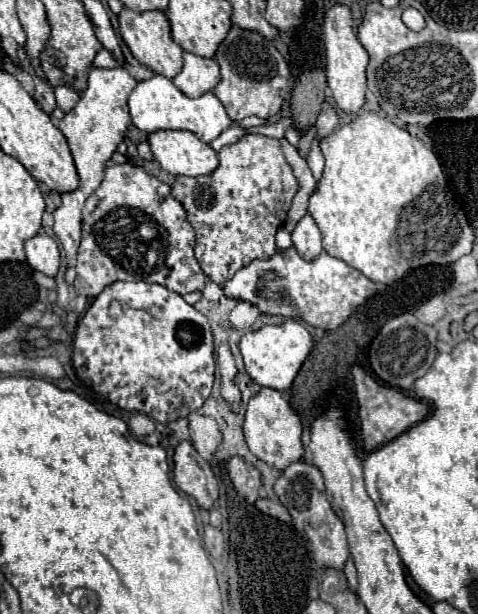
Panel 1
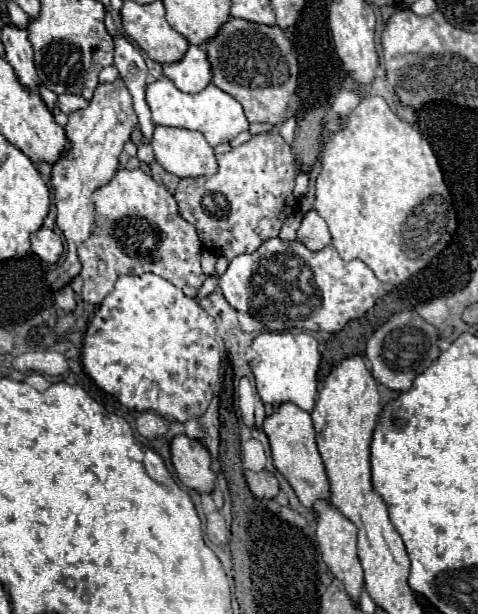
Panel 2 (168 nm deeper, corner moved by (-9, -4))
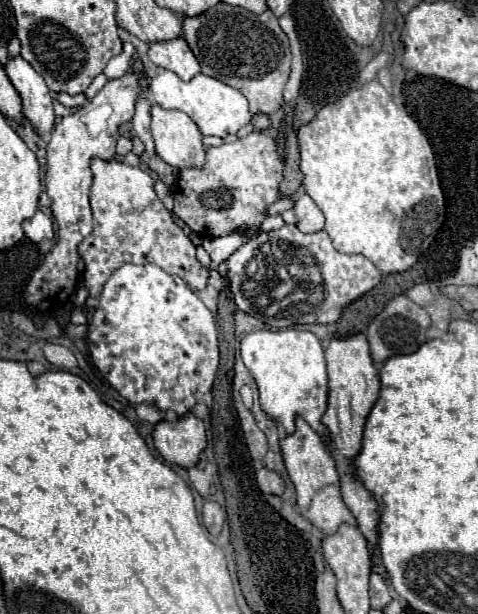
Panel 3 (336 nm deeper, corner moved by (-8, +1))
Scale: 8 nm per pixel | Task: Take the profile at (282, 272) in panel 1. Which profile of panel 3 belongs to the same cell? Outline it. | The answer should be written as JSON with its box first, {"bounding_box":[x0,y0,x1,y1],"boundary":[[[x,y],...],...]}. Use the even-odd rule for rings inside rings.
{"bounding_box":[219,225,381,329],"boundary":[[[283,225],[281,229],[261,233],[239,247],[227,261],[219,265],[219,269],[223,265],[227,271],[223,277],[229,279],[235,305],[275,329],[303,323],[335,323],[349,303],[365,295],[381,281],[381,271],[367,257],[343,255],[333,247],[325,231],[301,233],[295,225]],[[277,267],[285,267],[295,283],[289,295],[285,295],[279,303],[277,295],[273,295],[279,283]]]}

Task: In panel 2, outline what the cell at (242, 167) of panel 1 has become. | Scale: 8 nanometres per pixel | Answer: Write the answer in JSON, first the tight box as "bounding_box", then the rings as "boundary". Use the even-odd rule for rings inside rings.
{"bounding_box":[174,132,298,262],"boundary":[[[278,132],[256,134],[246,144],[232,148],[226,154],[218,154],[218,172],[210,178],[182,178],[174,198],[178,202],[180,214],[188,220],[200,236],[200,242],[206,250],[214,250],[216,256],[224,256],[232,262],[240,254],[256,252],[266,240],[276,238],[284,220],[296,212],[298,200],[294,198],[294,178],[298,174],[298,166],[290,146],[282,140]]]}

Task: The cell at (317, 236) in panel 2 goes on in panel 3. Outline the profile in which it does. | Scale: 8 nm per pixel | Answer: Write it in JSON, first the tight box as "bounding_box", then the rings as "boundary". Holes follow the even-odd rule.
{"bounding_box":[293,193,325,233],"boundary":[[[301,193],[301,195],[295,199],[293,211],[295,211],[295,215],[297,215],[297,227],[299,227],[303,233],[315,233],[315,231],[321,231],[321,229],[323,229],[325,217],[323,217],[321,209],[317,207],[317,203],[315,203],[307,193]]]}

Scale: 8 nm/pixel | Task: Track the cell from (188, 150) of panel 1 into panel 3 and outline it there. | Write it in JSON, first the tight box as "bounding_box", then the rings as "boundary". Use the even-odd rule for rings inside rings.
{"bounding_box":[151,103,205,169],"boundary":[[[153,103],[151,109],[151,133],[157,155],[175,169],[201,167],[205,163],[203,135],[195,121],[177,109],[163,109]]]}

